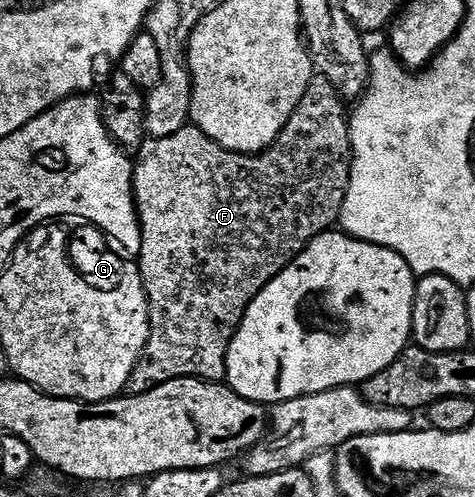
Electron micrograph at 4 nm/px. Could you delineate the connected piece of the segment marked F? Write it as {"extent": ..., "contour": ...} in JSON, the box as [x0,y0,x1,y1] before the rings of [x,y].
{"extent":[126,79,352,397],"contour":[[[316,79],[316,80],[313,80],[313,82],[312,82],[312,84],[311,84],[311,85],[309,85],[309,86],[308,86],[308,90],[307,90],[307,91],[306,91],[306,95],[302,95],[302,99],[301,99],[301,100],[300,100],[300,102],[299,102],[299,103],[298,103],[298,107],[294,107],[294,115],[290,115],[290,119],[289,119],[289,120],[288,120],[288,122],[287,122],[287,123],[286,123],[286,127],[285,127],[285,128],[284,128],[284,129],[283,129],[283,130],[282,130],[282,131],[281,131],[281,132],[280,132],[280,134],[279,134],[279,135],[278,135],[278,139],[277,139],[277,140],[276,140],[276,142],[275,142],[275,143],[274,143],[274,144],[272,144],[272,146],[271,146],[271,147],[269,147],[269,149],[263,149],[263,151],[262,151],[262,152],[260,152],[260,153],[235,153],[235,152],[234,152],[234,151],[230,151],[230,150],[229,150],[229,149],[227,149],[227,148],[226,148],[226,147],[222,147],[222,146],[221,146],[221,145],[219,145],[219,144],[218,144],[218,143],[214,143],[214,139],[210,139],[210,138],[209,138],[209,137],[207,137],[207,135],[205,135],[205,133],[203,133],[203,131],[202,131],[202,130],[201,130],[201,129],[198,129],[198,128],[196,128],[196,126],[195,126],[195,125],[193,125],[193,124],[191,124],[191,123],[189,123],[189,124],[187,124],[187,125],[185,125],[185,126],[184,126],[184,128],[183,128],[183,129],[179,129],[179,130],[178,130],[178,131],[174,131],[174,135],[166,135],[166,136],[165,136],[165,137],[152,137],[152,138],[151,138],[151,139],[148,139],[148,140],[145,140],[145,142],[144,142],[144,145],[143,145],[143,147],[142,147],[142,148],[141,148],[141,149],[139,149],[139,150],[138,150],[138,157],[141,157],[141,161],[140,161],[140,162],[139,162],[139,161],[138,161],[138,160],[137,160],[137,161],[136,161],[136,162],[135,162],[135,165],[134,165],[134,168],[133,168],[133,171],[132,171],[132,194],[134,194],[134,195],[135,195],[135,196],[136,196],[136,214],[137,214],[137,215],[138,215],[138,216],[140,216],[140,230],[141,230],[141,231],[142,231],[142,247],[141,247],[141,248],[140,248],[140,255],[139,255],[139,258],[138,258],[138,262],[139,262],[139,264],[140,264],[140,278],[141,278],[141,279],[143,279],[143,281],[144,281],[144,290],[145,290],[145,291],[146,291],[146,295],[147,295],[147,296],[148,296],[148,314],[149,314],[149,315],[150,315],[150,335],[149,335],[149,337],[148,337],[148,342],[147,342],[147,343],[146,343],[146,347],[145,347],[145,348],[144,348],[144,354],[142,354],[142,356],[140,356],[140,358],[139,358],[139,359],[138,359],[138,363],[137,363],[137,364],[136,364],[136,366],[135,366],[135,367],[134,367],[134,371],[133,371],[133,372],[132,372],[132,374],[131,374],[131,375],[130,375],[130,379],[129,379],[129,380],[128,380],[128,388],[127,388],[127,390],[126,390],[126,393],[127,393],[127,396],[130,396],[130,397],[133,397],[133,396],[134,396],[134,395],[142,395],[142,394],[143,394],[143,393],[145,393],[145,392],[146,392],[146,391],[150,391],[150,390],[151,390],[151,389],[153,389],[153,388],[154,388],[154,387],[158,387],[158,386],[159,386],[159,385],[161,385],[161,384],[162,384],[162,383],[166,383],[166,382],[167,382],[167,381],[169,381],[169,380],[170,380],[170,379],[182,379],[182,378],[183,378],[183,377],[199,377],[199,378],[200,378],[200,380],[202,380],[202,381],[214,381],[214,382],[217,382],[217,383],[220,383],[220,382],[223,382],[223,381],[224,381],[224,380],[225,380],[225,378],[227,378],[227,375],[228,375],[228,348],[229,348],[229,347],[230,347],[230,343],[231,343],[231,342],[232,342],[232,340],[233,340],[233,339],[234,339],[234,335],[235,335],[235,334],[236,334],[236,329],[237,329],[237,327],[238,327],[238,326],[239,326],[239,325],[240,325],[240,320],[241,320],[241,319],[243,319],[243,317],[244,317],[244,313],[245,313],[245,311],[247,311],[247,309],[248,309],[248,304],[249,304],[249,303],[250,303],[250,302],[251,302],[251,301],[252,301],[252,300],[254,300],[254,299],[255,299],[255,298],[256,298],[256,297],[257,297],[257,296],[258,296],[258,294],[260,294],[260,293],[261,293],[261,292],[262,292],[262,291],[263,291],[263,289],[264,289],[264,288],[266,288],[266,286],[268,286],[268,285],[269,285],[269,284],[270,284],[270,283],[271,283],[271,282],[272,282],[272,280],[273,280],[273,279],[275,279],[275,278],[276,278],[276,276],[278,276],[278,274],[279,274],[279,273],[281,273],[281,272],[282,272],[282,270],[284,270],[284,268],[285,268],[285,267],[287,267],[287,265],[291,265],[291,264],[292,264],[292,260],[293,260],[293,259],[295,259],[295,257],[296,257],[296,256],[298,256],[298,255],[299,255],[299,253],[300,253],[300,252],[301,252],[301,251],[302,251],[302,250],[304,250],[304,249],[305,249],[305,248],[306,248],[306,247],[307,247],[307,245],[308,245],[308,244],[309,244],[309,243],[310,243],[310,242],[312,242],[312,240],[313,240],[313,239],[314,239],[314,238],[316,238],[316,236],[317,236],[317,235],[319,235],[319,233],[322,233],[322,232],[325,232],[325,231],[328,231],[328,230],[331,230],[331,229],[332,229],[332,228],[333,228],[333,226],[335,226],[335,225],[336,225],[336,224],[337,224],[337,222],[339,222],[339,219],[340,219],[340,212],[341,212],[341,211],[342,211],[342,203],[343,203],[343,202],[344,202],[344,196],[345,196],[345,195],[346,195],[346,191],[347,191],[347,190],[348,190],[348,171],[349,171],[349,168],[350,168],[350,166],[351,166],[351,164],[352,164],[352,134],[351,134],[351,132],[350,132],[350,121],[349,121],[349,118],[348,118],[348,117],[347,117],[347,116],[346,116],[346,111],[345,111],[345,115],[344,115],[344,105],[343,105],[343,104],[344,104],[344,105],[345,105],[345,102],[344,102],[344,101],[343,101],[343,100],[341,100],[341,98],[340,98],[340,97],[339,97],[339,96],[337,96],[337,94],[336,94],[336,93],[335,93],[335,92],[334,92],[334,90],[333,90],[333,88],[332,88],[332,86],[331,86],[331,85],[329,85],[329,84],[328,84],[328,82],[327,82],[327,81],[325,81],[325,80],[323,80],[323,79]]]}

